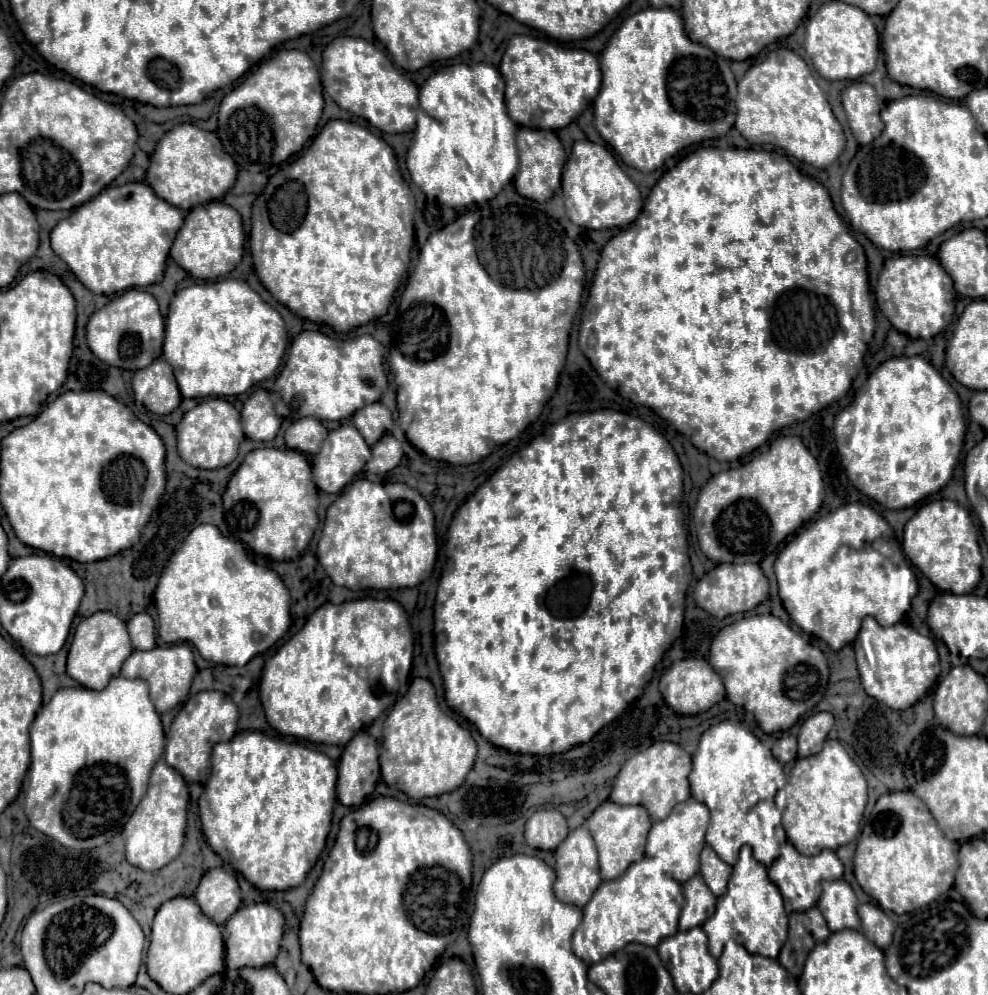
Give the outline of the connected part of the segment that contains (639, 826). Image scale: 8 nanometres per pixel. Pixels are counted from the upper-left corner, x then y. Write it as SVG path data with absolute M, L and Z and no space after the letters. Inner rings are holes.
M606 800L592 812L592 816L586 820L586 828L590 830L598 848L602 880L620 878L630 864L644 858L644 846L646 846L646 836L650 832L650 826L652 820L644 806L620 806Z

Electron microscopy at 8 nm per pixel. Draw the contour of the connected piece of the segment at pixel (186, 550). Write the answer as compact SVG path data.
M212 524L196 526L190 536L176 548L154 596L158 608L158 634L164 642L190 642L198 648L200 656L228 666L244 666L256 654L274 646L290 626L290 592L280 576L256 562L248 560L238 540L224 538Z

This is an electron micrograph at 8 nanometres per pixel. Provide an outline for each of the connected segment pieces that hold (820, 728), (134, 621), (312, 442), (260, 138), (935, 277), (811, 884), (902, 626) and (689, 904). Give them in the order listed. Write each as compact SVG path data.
M820 712L806 718L798 732L798 758L808 758L818 754L832 726L834 726L834 716L830 712Z
M148 612L136 614L128 620L128 632L132 640L134 650L148 650L156 646L156 636L154 636L154 620Z
M302 418L286 430L284 440L290 450L300 450L304 454L316 454L320 450L320 444L326 440L326 436L328 436L328 430L320 424L320 420Z
M280 50L224 96L218 108L218 138L240 168L262 172L304 148L304 142L316 134L322 108L324 96L316 64L300 50Z
M902 253L888 258L884 262L876 294L880 312L898 332L910 338L930 340L938 336L952 322L954 316L956 292L952 286L952 278L944 272L944 268L934 256Z
M786 842L780 848L778 860L768 868L768 878L780 888L780 894L784 898L784 908L790 914L790 912L804 912L814 908L822 894L822 882L840 880L842 872L844 872L844 866L838 860L834 850L824 850L816 856L804 856L796 852L796 848L790 842Z
M870 616L864 618L860 634L854 640L854 650L856 650L860 682L865 692L892 710L904 710L904 708L912 706L914 702L918 702L936 684L940 675L941 669L936 644L932 642L932 638L918 634L912 626L906 623L898 622L894 626L884 628L874 618L870 618Z
M700 874L684 882L682 890L686 902L680 914L680 930L702 926L704 920L708 920L708 916L716 910L716 896L710 892Z

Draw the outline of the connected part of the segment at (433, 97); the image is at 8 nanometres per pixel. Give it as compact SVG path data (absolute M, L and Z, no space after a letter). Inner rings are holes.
M484 62L448 66L442 72L432 74L420 88L418 126L414 130L412 146L406 154L412 182L428 198L436 198L440 204L450 208L492 200L518 170L516 130L518 126L512 122L504 106L504 80L498 68Z

